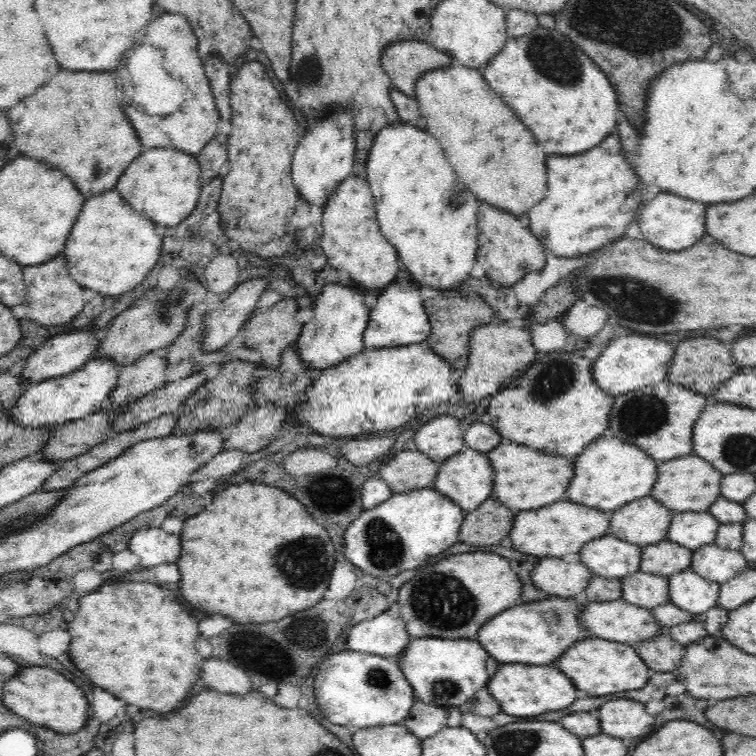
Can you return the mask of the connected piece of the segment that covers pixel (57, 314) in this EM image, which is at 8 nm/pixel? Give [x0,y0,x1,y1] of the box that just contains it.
[23,254,87,329]

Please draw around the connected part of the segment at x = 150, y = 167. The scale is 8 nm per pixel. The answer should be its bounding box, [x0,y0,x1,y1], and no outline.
[118,149,200,226]

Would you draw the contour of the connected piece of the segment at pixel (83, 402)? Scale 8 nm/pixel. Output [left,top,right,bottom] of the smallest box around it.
[9,356,118,428]

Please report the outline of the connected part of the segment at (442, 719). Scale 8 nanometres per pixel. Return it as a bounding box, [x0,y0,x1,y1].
[401,700,448,741]

